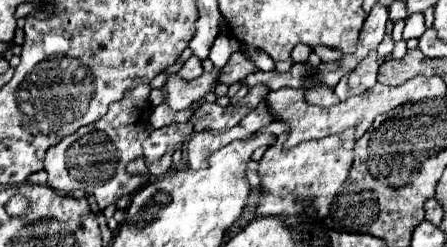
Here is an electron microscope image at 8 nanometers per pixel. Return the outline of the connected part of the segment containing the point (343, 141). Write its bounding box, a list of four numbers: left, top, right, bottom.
[258,130,356,218]

